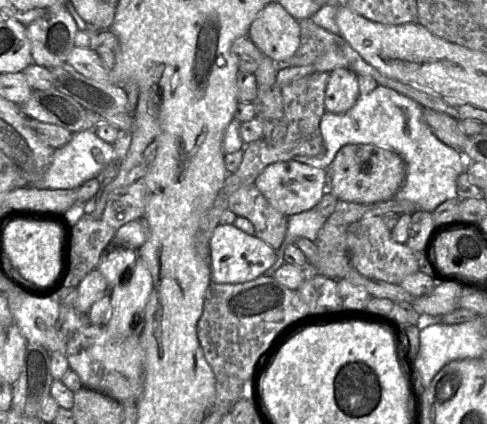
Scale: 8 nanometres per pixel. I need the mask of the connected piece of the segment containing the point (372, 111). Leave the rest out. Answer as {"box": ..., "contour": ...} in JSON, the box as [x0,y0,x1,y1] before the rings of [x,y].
{"box":[293,84,467,213],"contour":[[[378,84],[370,93],[359,95],[356,104],[346,113],[324,113],[320,122],[320,131],[326,147],[326,153],[323,156],[296,156],[293,161],[326,170],[333,162],[337,152],[346,145],[374,145],[379,148],[390,149],[403,158],[407,169],[404,185],[392,200],[411,201],[417,206],[418,211],[431,213],[441,203],[451,199],[458,199],[457,178],[465,172],[467,160],[462,152],[445,145],[432,133],[429,126],[424,122],[422,114],[423,107],[419,103],[391,88]]]}

